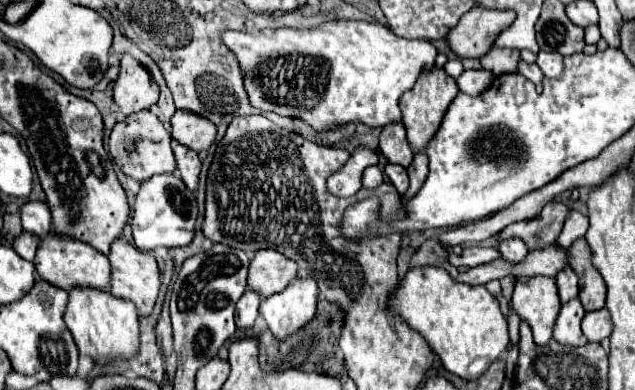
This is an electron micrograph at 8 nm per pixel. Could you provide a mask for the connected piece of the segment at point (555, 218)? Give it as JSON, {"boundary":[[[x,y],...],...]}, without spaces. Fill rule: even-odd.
{"boundary":[[[548,202],[542,212],[530,220],[522,220],[516,224],[506,226],[502,232],[498,232],[498,240],[506,238],[520,238],[528,246],[528,250],[546,248],[556,242],[562,224],[566,220],[568,208],[562,202]]]}

